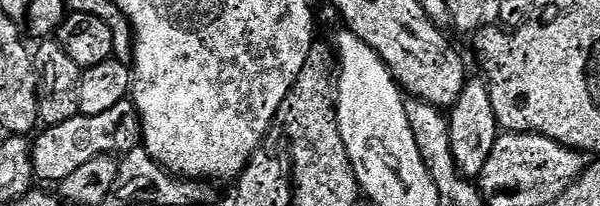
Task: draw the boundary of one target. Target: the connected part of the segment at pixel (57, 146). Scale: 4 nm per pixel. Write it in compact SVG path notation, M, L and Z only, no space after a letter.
M120 110L104 111L98 115L78 113L53 126L46 126L42 135L34 140L33 164L38 180L56 179L62 181L69 177L87 161L108 156L117 143L117 130L121 127Z

